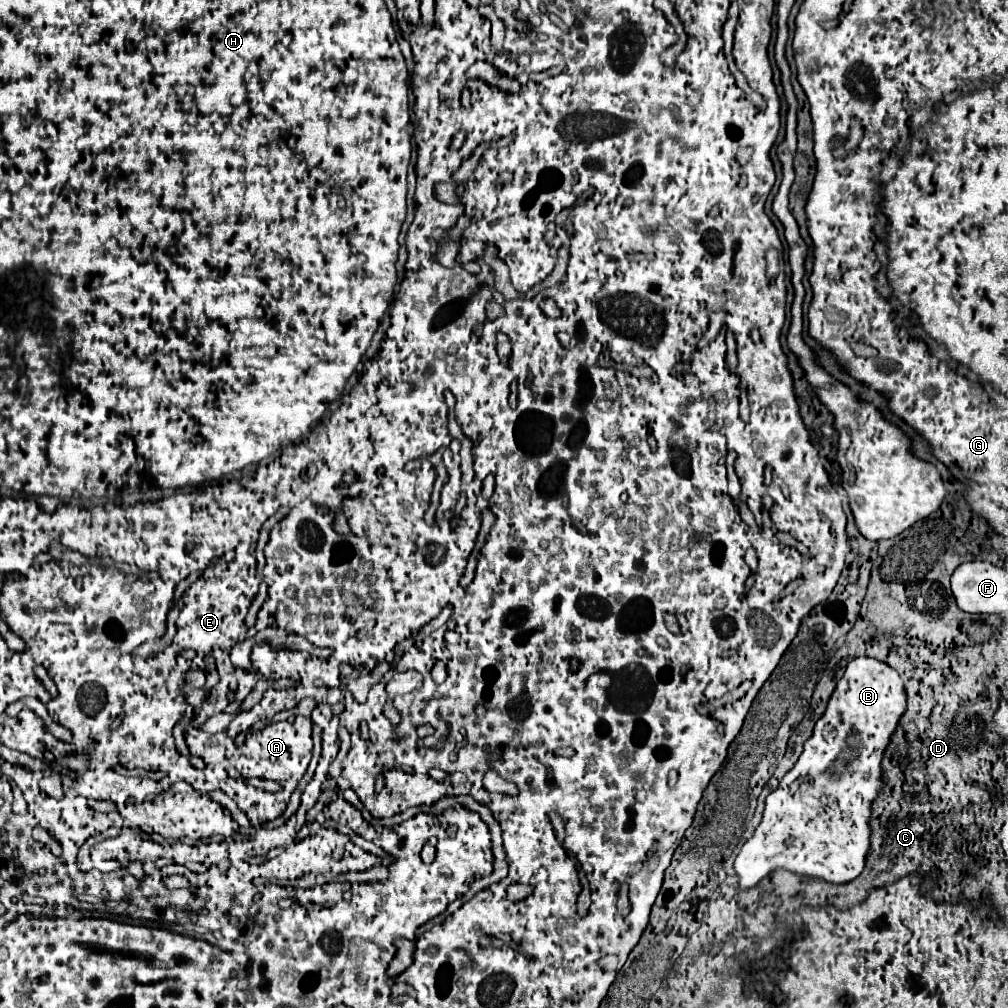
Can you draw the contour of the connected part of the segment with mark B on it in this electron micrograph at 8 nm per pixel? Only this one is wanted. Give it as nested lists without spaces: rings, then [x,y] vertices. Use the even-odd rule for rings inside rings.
[[[856,657],[848,663],[844,677],[838,681],[824,715],[818,719],[812,737],[804,743],[804,751],[796,765],[784,775],[778,789],[766,797],[764,819],[754,835],[744,843],[734,861],[740,877],[740,889],[754,887],[774,869],[788,869],[798,875],[826,879],[828,883],[850,883],[856,879],[866,861],[870,847],[870,805],[882,789],[882,753],[906,709],[906,693],[900,675],[886,663],[870,657]],[[802,781],[798,791],[792,793],[792,783]]]

